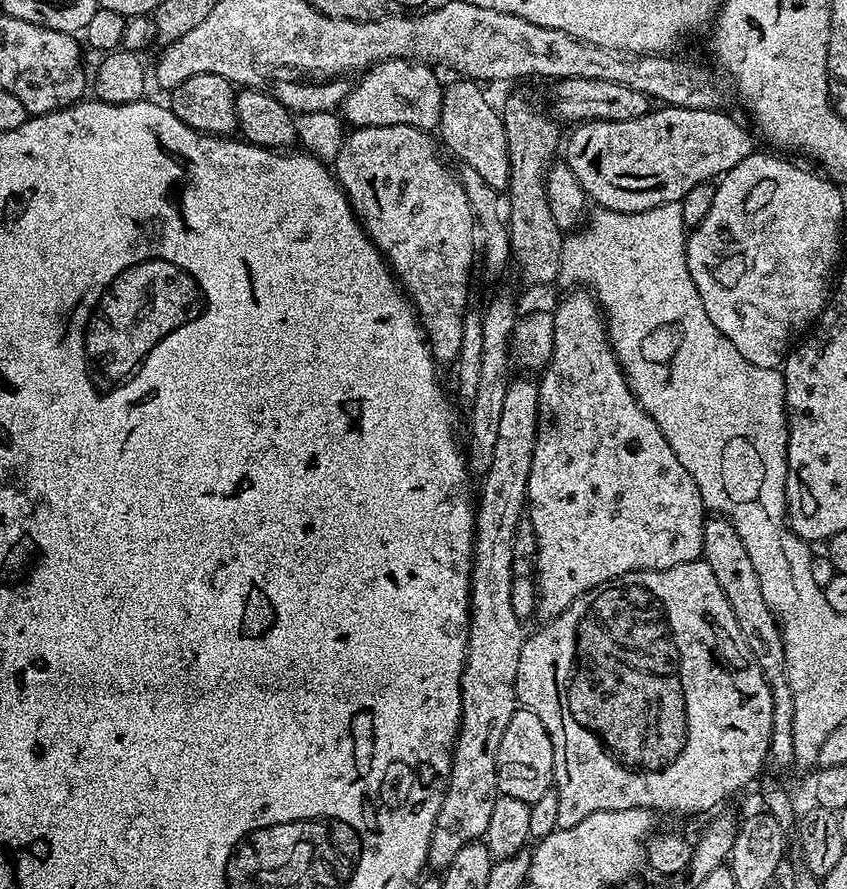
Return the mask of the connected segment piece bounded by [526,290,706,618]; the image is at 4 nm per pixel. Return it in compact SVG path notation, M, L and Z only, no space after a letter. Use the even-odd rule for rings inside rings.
M572 290L568 297L554 308L554 346L552 356L548 359L548 367L543 369L539 377L540 401L536 415L536 441L534 442L534 458L530 462L530 478L528 479L528 498L526 501L526 517L532 523L532 535L536 537L536 554L534 557L534 587L538 601L539 615L551 618L565 612L584 592L608 584L627 572L657 572L670 570L674 566L682 566L686 562L694 562L703 557L703 528L706 521L706 509L702 502L702 494L698 494L698 486L694 478L678 462L678 454L670 450L670 442L666 442L666 434L658 430L658 422L650 418L646 410L636 400L628 378L620 367L612 342L608 339L608 329L603 311L596 303L596 297L588 290Z

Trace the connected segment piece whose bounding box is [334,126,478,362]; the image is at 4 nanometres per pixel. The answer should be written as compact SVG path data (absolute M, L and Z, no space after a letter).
M370 126L349 131L337 152L334 175L364 225L364 233L379 248L404 289L424 329L432 359L452 362L460 355L462 326L470 312L468 283L472 280L472 263L478 260L478 236L460 177L444 165L437 141L428 136L425 129L414 126Z

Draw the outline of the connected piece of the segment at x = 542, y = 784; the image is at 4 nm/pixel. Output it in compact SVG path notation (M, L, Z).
M517 707L514 718L506 725L506 734L502 734L502 743L498 745L496 759L496 786L501 796L518 798L527 804L534 804L542 794L554 784L554 750L542 718L529 708Z

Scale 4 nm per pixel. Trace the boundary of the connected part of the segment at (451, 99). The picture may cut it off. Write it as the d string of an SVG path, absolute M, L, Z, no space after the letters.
M467 78L448 86L444 91L440 120L437 124L439 139L460 160L465 167L478 171L483 180L496 191L503 191L509 182L509 152L506 146L504 120L501 113L488 102L485 94L480 90L481 85Z

